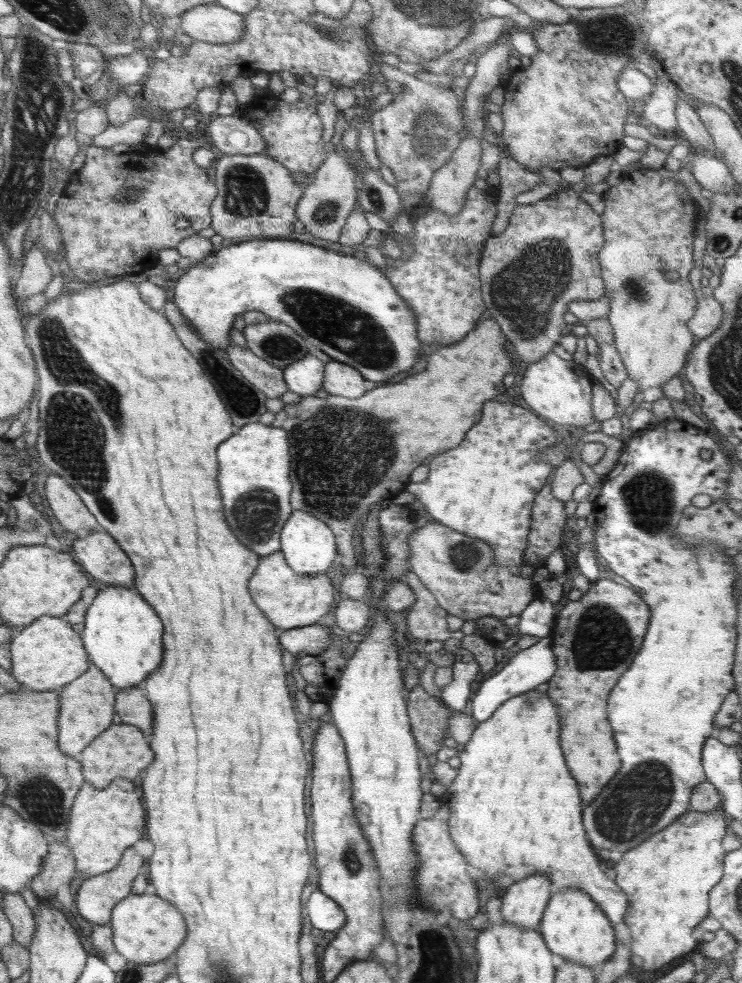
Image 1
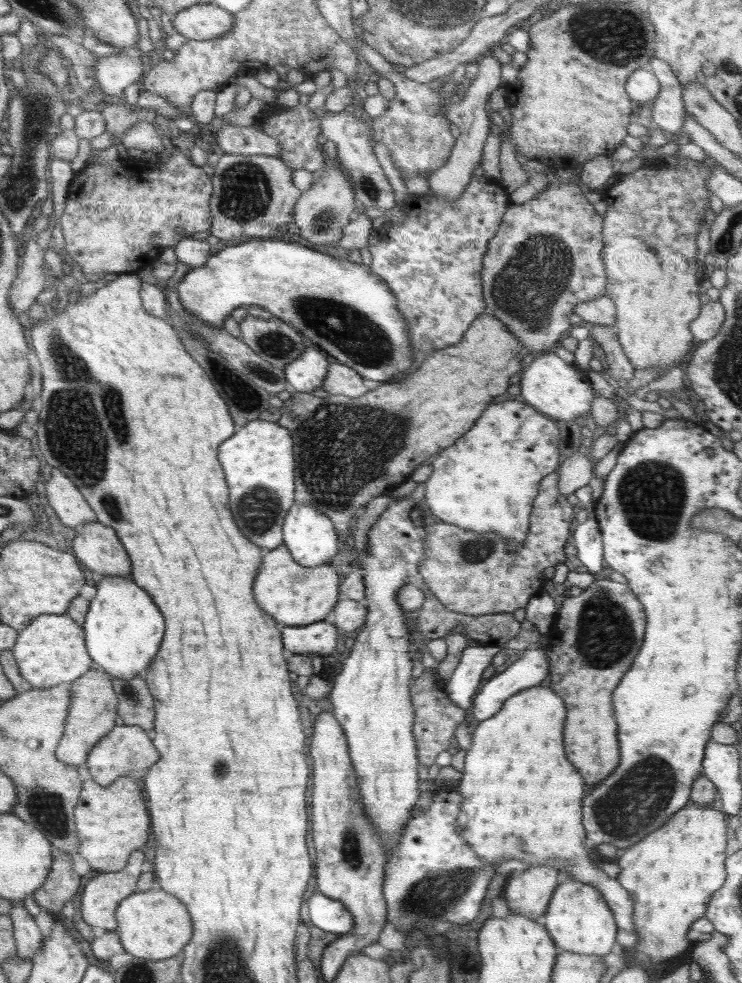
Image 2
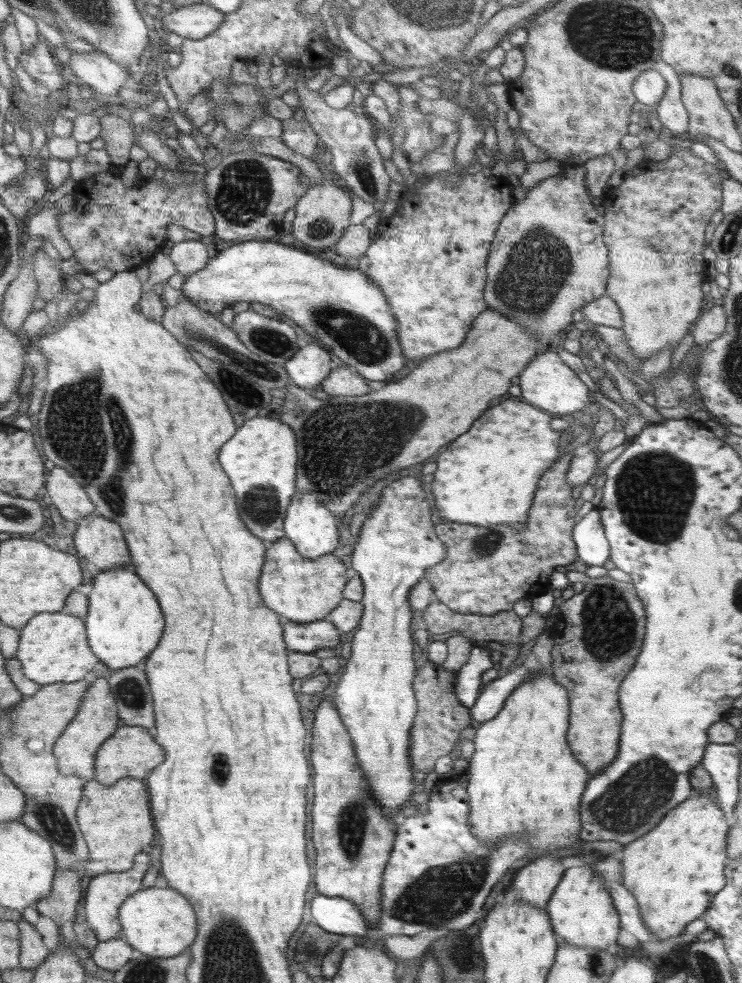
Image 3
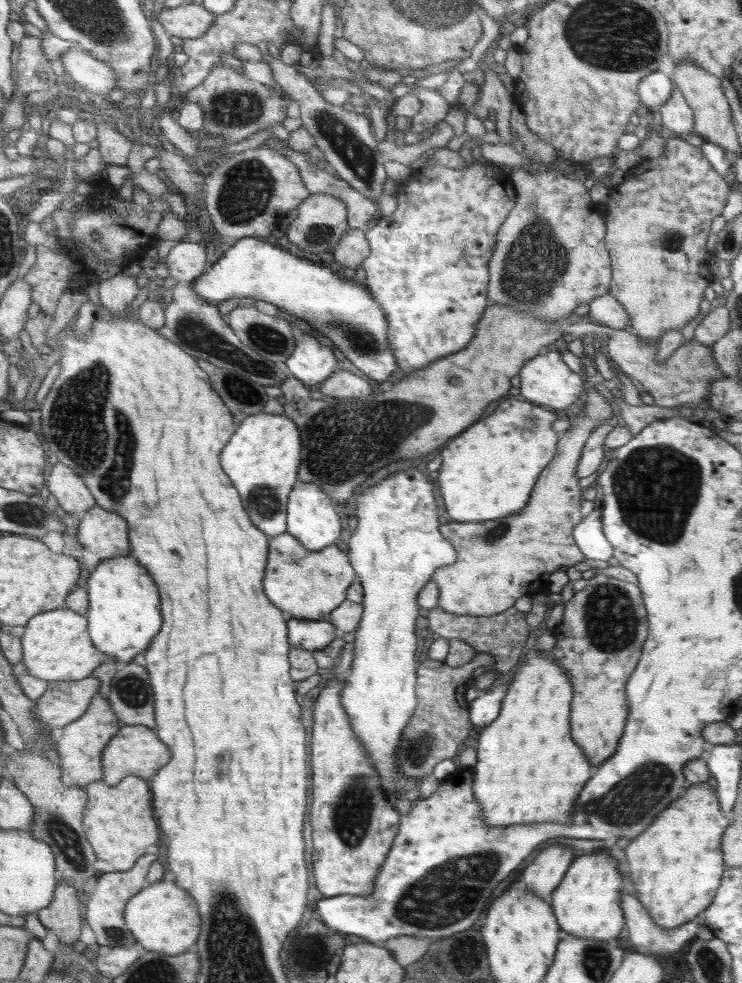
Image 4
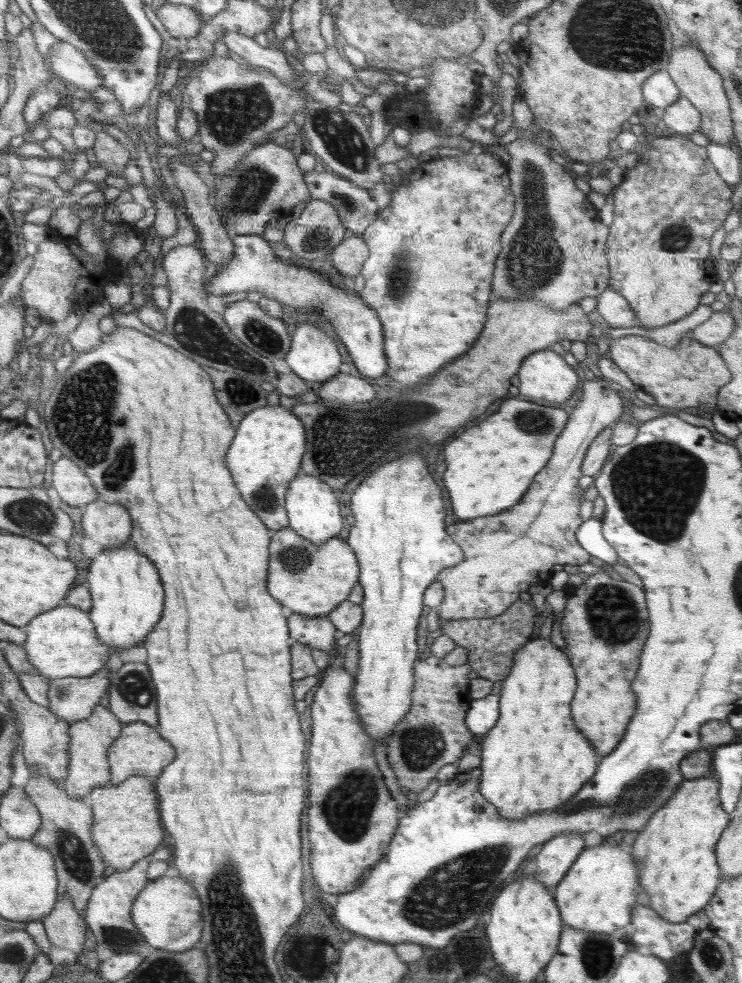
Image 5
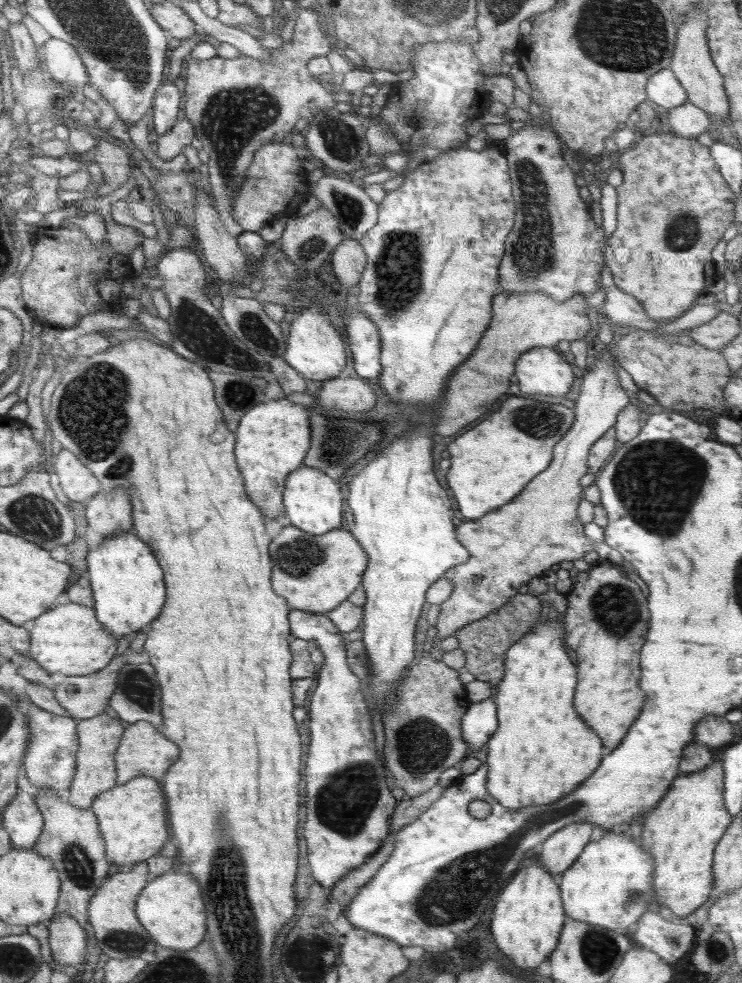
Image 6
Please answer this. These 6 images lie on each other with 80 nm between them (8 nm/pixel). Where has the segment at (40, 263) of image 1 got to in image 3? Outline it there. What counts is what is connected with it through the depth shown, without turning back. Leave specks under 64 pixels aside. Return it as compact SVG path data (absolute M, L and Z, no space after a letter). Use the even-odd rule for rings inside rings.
M36 251L28 256L20 276L11 282L3 300L2 321L10 330L23 326L25 318L32 312L32 302L37 298L38 285L32 270Z

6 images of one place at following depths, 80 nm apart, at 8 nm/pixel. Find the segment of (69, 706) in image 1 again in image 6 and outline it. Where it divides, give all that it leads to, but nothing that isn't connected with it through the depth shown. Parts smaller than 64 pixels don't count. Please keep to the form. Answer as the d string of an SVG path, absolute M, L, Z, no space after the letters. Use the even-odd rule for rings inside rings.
M105 712L94 718L78 721L78 768L66 799L72 806L80 806L88 810L99 794L112 790L118 784L115 754L118 752L124 732L126 732L126 724L120 718L110 717Z

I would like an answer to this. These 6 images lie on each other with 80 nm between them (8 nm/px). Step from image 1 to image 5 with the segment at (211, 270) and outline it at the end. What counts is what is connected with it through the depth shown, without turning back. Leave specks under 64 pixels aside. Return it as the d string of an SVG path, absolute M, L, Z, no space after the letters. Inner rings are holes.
M257 234L237 235L233 239L233 245L235 246L233 259L230 262L227 262L227 264L221 266L221 268L218 268L218 274L215 277L212 277L212 280L207 284L207 291L210 294L214 294L214 296L224 296L232 292L238 292L238 291L249 292L249 291L257 290L261 292L264 296L271 298L272 300L277 300L278 302L281 302L287 311L288 311L288 306L296 306L296 308L314 308L314 310L316 310L316 314L322 314L324 318L328 318L328 320L330 320L332 326L334 326L334 330L336 330L336 334L338 334L338 340L340 340L340 342L342 342L342 344L346 346L360 374L369 378L382 378L382 376L384 376L387 369L387 358L385 357L385 352L383 347L383 340L384 340L383 326L382 323L378 320L376 311L373 308L369 308L369 306L363 300L361 300L357 292L355 292L354 290L353 291L340 290L340 288L336 288L336 286L332 286L332 284L328 282L328 278L326 278L326 276L322 276L322 272L325 272L325 270L320 270L320 268L322 268L322 265L316 265L316 267L304 266L304 263L302 263L301 261L299 261L299 264L297 264L297 261L296 263L294 263L294 259L289 258L285 254L285 252L283 252L283 250L272 251L272 248L270 247L270 245L268 245L268 241L266 241L266 239L264 239L261 235L257 235Z

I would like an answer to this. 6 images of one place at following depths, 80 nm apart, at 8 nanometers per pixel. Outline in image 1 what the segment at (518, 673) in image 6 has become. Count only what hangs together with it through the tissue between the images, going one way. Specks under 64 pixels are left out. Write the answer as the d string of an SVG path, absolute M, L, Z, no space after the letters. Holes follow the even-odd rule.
M532 689L509 698L488 720L477 723L464 751L459 752L461 766L457 777L442 797L451 806L449 833L457 849L468 858L468 864L484 870L492 880L512 876L514 880L508 878L500 883L515 883L532 874L544 874L552 882L554 892L574 888L588 893L610 922L622 924L628 907L626 893L607 878L603 862L598 861L598 851L587 839L578 784L566 768L564 754L556 752L560 750L558 718L555 702L546 693Z

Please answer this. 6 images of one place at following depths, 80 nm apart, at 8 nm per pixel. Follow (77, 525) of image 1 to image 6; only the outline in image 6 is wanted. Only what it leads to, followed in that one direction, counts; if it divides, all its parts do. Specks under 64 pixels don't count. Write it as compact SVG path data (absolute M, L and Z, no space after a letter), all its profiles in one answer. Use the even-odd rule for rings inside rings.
M66 449L54 458L54 468L59 476L61 493L68 501L86 502L102 491L100 481L92 471Z

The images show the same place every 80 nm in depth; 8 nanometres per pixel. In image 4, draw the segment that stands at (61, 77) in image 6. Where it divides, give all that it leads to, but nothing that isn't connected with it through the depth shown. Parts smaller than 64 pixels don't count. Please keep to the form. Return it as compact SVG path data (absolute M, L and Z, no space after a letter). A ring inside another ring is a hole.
M80 45L64 52L57 62L62 64L70 81L82 85L89 91L107 95L115 87L115 74L112 67L92 57Z

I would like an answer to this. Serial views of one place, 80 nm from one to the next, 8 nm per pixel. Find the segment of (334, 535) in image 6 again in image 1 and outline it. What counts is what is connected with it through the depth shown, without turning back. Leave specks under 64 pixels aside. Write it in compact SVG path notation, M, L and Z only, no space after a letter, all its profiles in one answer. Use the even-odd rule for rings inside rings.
M282 551L259 558L247 587L253 601L279 632L317 623L329 612L334 602L334 588L326 571L315 575L299 575L289 567Z

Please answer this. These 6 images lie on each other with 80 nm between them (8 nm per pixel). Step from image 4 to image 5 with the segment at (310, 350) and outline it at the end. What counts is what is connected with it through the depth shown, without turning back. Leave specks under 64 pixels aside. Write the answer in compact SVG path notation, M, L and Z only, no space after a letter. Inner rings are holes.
M292 323L291 345L284 360L304 380L330 380L339 373L342 356L336 341L312 323Z

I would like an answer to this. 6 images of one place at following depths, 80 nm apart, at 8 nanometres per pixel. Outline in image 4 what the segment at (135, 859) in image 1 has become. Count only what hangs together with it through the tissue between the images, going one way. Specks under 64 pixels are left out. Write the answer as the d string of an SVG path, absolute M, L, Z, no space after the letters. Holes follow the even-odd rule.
M146 854L140 857L135 865L128 871L124 872L110 872L109 874L101 874L99 883L95 890L90 894L90 899L86 903L86 920L90 924L90 928L94 930L96 935L97 946L107 946L110 949L114 947L134 947L145 954L147 951L141 945L138 945L130 934L127 921L124 919L124 910L126 910L127 903L136 893L140 893L144 889L144 880L148 874L150 865L157 860L159 854Z

